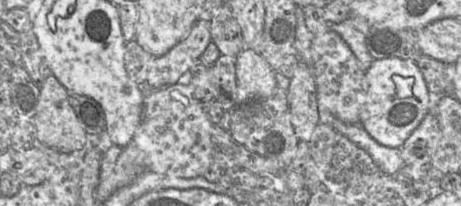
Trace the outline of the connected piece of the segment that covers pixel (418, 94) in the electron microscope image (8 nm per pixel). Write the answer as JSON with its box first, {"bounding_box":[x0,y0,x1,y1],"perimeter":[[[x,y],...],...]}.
{"bounding_box":[360,59,431,148],"perimeter":[[[374,59],[365,71],[366,94],[360,124],[379,144],[400,148],[431,110],[426,82],[414,60]]]}

